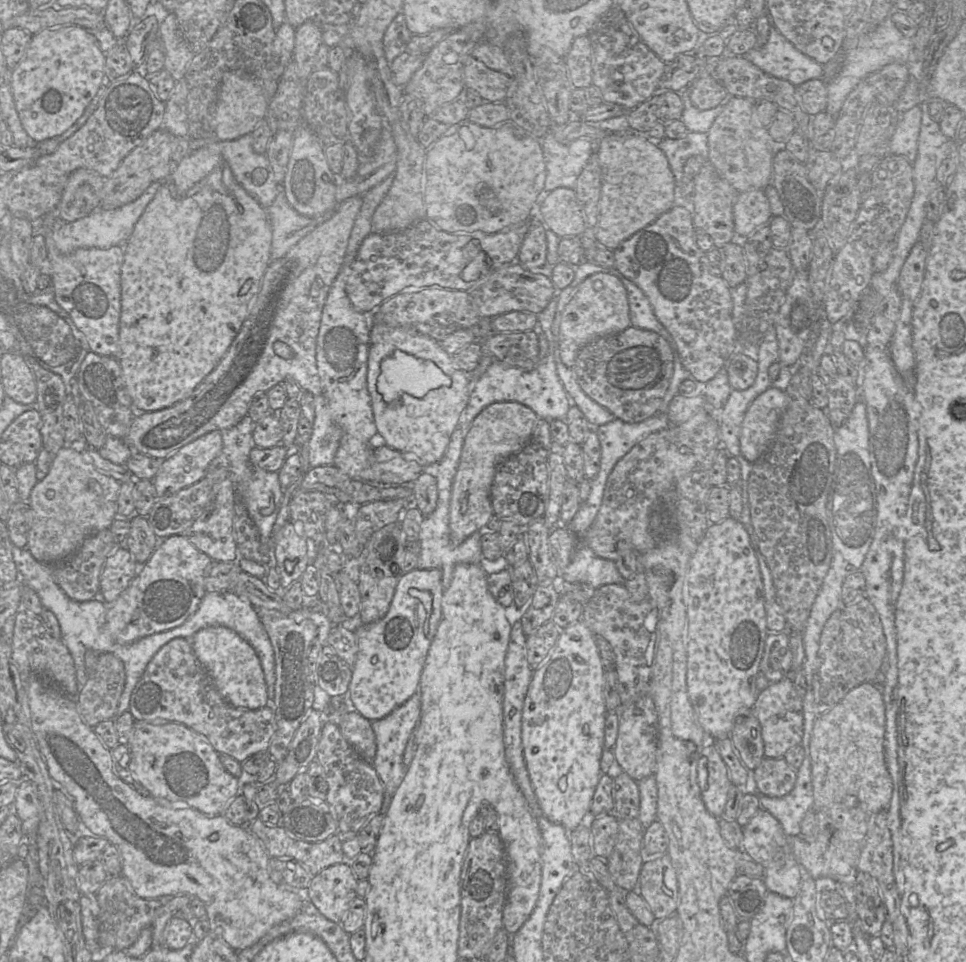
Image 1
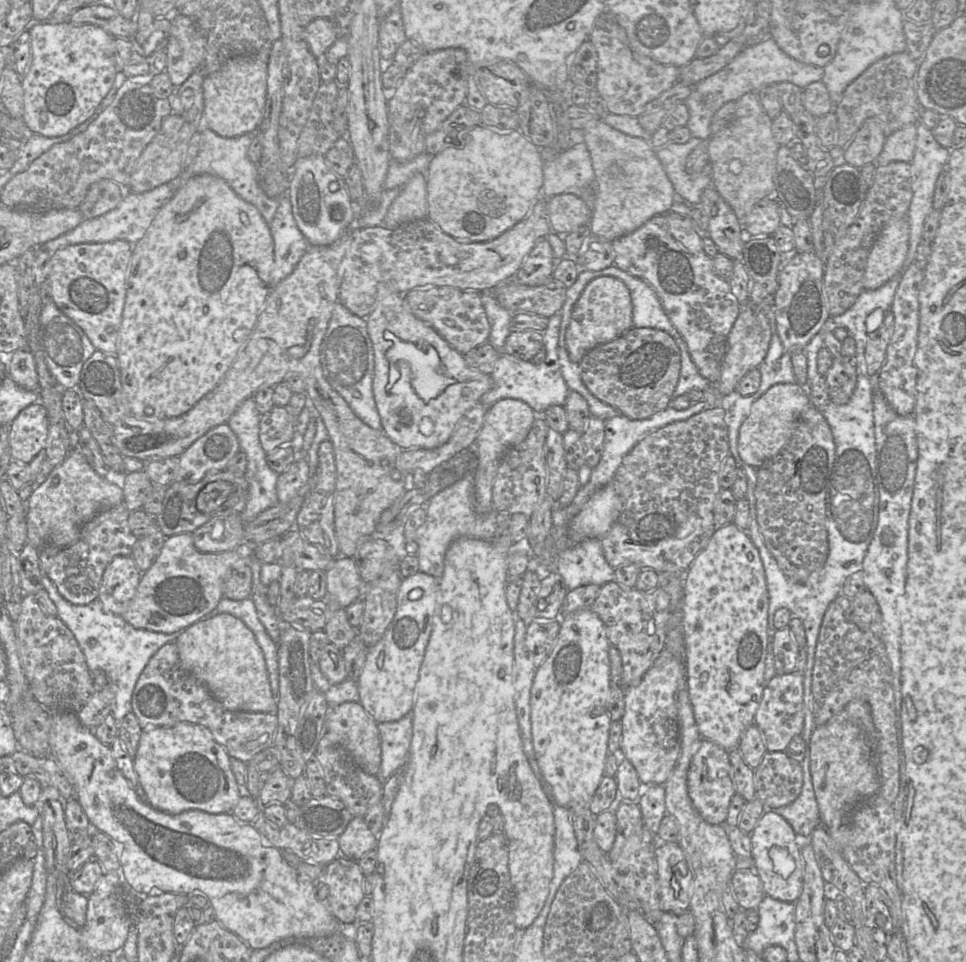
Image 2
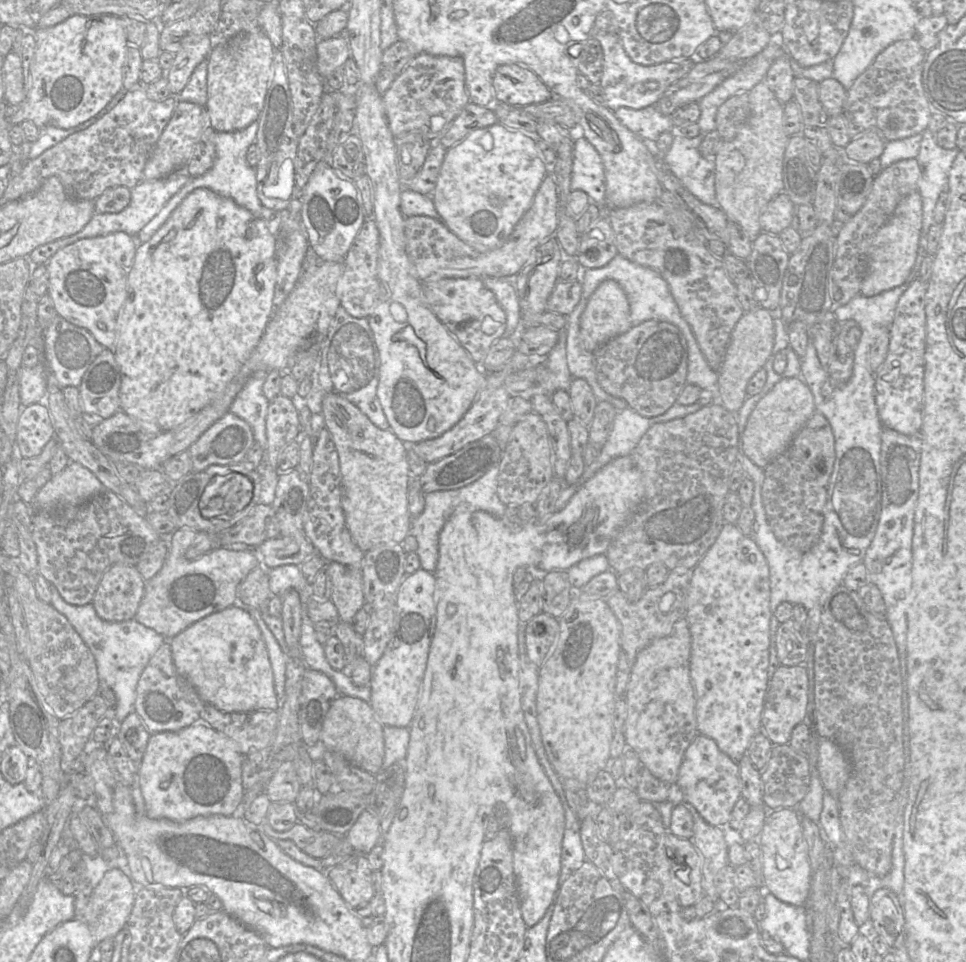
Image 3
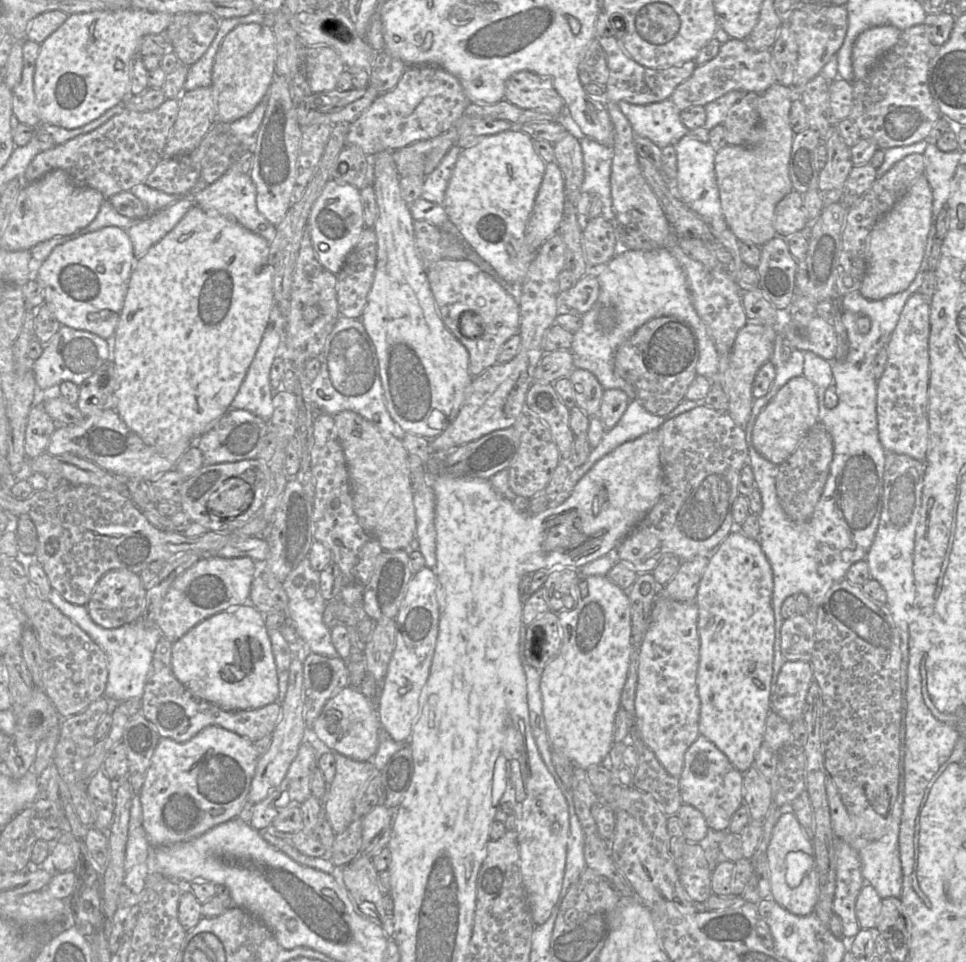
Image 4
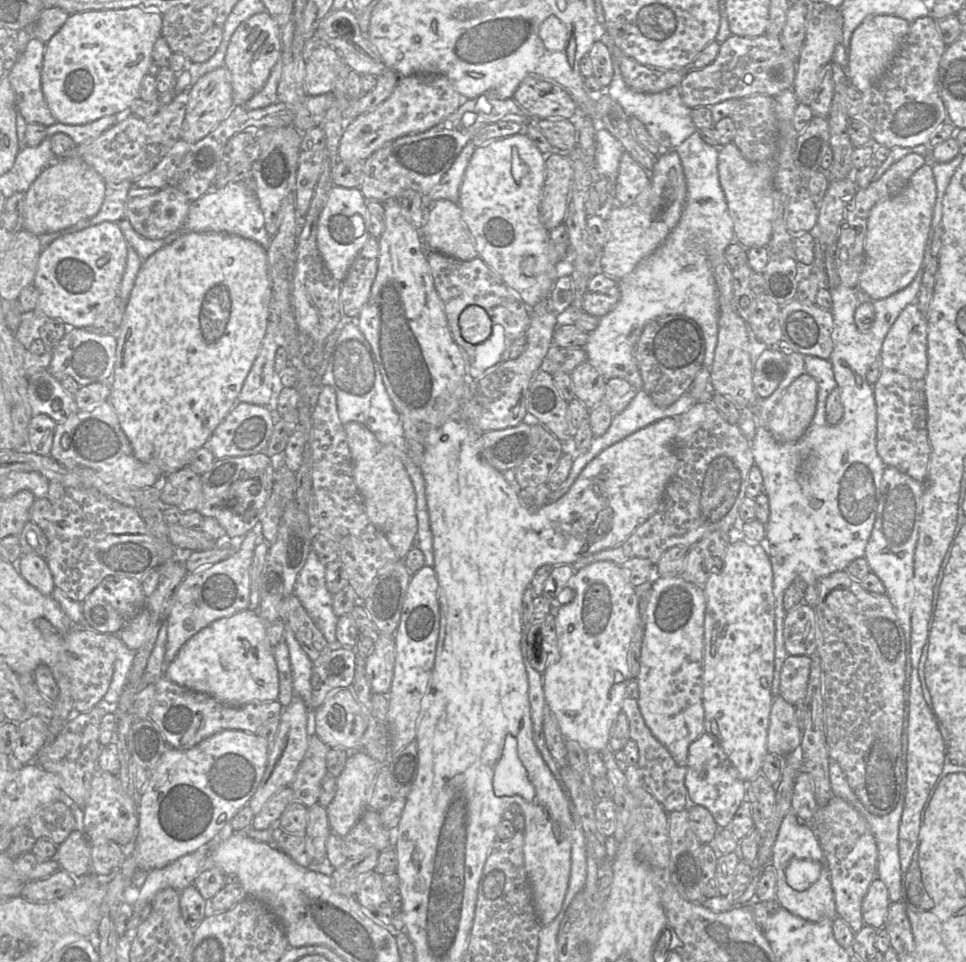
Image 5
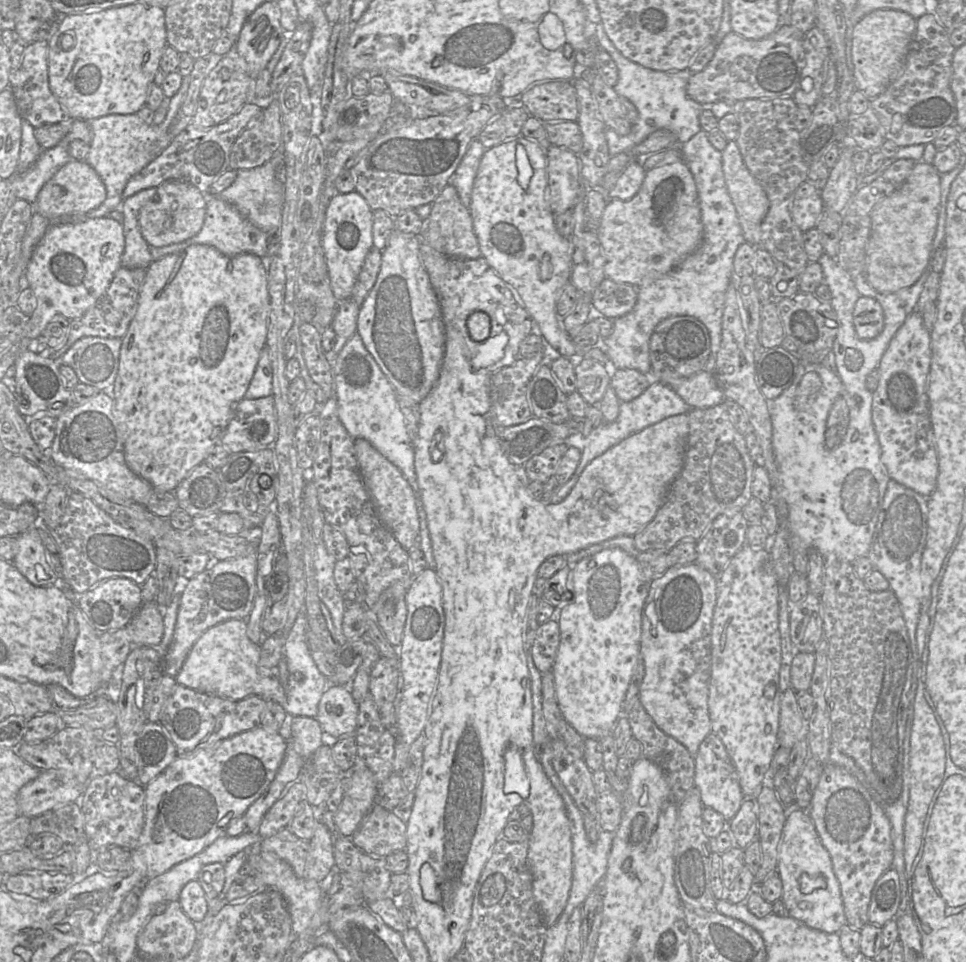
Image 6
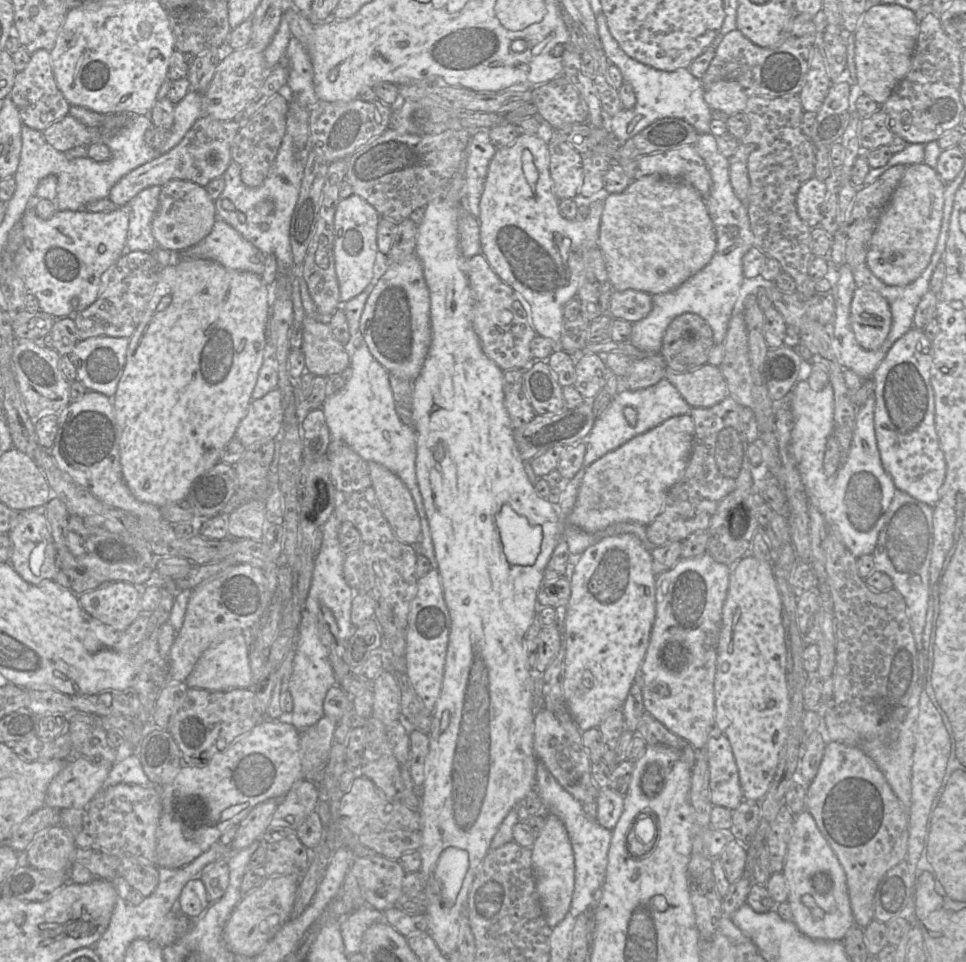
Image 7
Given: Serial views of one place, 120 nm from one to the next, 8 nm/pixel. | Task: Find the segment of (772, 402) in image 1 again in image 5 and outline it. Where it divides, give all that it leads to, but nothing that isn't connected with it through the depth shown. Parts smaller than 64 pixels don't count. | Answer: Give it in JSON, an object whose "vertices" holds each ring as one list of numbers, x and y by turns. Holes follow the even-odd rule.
{"vertices":[[808,374,799,376,773,408,767,427,778,442,800,439,815,415,818,385]]}

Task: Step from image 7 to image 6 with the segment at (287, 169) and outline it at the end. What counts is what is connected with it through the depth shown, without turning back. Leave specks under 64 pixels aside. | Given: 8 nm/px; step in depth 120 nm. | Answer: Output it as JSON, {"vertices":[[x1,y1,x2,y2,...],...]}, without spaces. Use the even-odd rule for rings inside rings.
{"vertices":[[282,145,266,163,251,169,237,170,235,181,219,197,266,234,278,232,282,221,284,202,284,169]]}

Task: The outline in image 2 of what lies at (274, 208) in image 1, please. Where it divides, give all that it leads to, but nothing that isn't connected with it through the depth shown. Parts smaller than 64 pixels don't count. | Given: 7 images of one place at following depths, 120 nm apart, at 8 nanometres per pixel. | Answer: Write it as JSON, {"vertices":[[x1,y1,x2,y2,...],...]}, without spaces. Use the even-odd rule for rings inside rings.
{"vertices":[[282,196,275,216,270,223,274,240,274,263,270,273,270,289,287,278,310,248,293,215,288,196]]}

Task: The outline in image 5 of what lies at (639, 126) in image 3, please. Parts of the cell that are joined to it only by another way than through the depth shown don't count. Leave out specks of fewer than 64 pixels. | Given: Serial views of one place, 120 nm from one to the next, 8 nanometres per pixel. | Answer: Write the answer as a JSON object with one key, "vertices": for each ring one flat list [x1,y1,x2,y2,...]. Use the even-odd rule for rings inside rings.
{"vertices":[[613,58,613,78,605,91,617,101,629,117,639,119,662,151,675,150,691,134,698,131,691,118,691,109,681,98,680,87,673,86,658,93,641,93,629,88,620,72,620,62]]}

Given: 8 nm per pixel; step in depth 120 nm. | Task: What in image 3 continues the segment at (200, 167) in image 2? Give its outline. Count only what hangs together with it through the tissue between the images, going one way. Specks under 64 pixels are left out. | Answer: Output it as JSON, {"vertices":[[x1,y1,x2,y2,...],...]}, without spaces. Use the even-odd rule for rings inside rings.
{"vertices":[[258,121,248,127,234,132,216,132,216,160,213,167,202,176,191,177,189,181,163,206,159,213,135,236,138,243,145,243,167,221,172,212,179,206,184,198,197,188,208,188,215,193,232,199,239,206,249,210,254,216,265,221,269,231,277,235,281,222,284,219,284,211,276,211,265,207,257,194,257,180,255,167,248,164,246,153,249,146,255,141,258,129]]}

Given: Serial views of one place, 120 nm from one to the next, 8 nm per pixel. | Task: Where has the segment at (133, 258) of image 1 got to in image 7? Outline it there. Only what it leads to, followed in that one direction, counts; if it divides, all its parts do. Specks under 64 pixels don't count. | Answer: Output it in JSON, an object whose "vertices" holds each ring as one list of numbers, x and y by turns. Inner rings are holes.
{"vertices":[[180,259,162,268,144,316,129,338,126,363,116,393,112,398,118,425,122,474,130,492,137,500,157,507,184,500,196,478,220,461,222,451,235,437,236,429,246,416,248,406,252,401,251,395,263,363,271,301,272,290,263,282,260,275,252,272,228,269,208,259]]}

